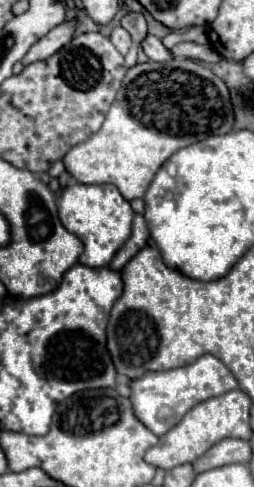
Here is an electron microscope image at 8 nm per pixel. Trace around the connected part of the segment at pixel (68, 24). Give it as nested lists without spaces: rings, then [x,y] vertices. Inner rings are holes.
[[[69,19],[69,21],[63,21],[61,25],[57,25],[55,29],[51,29],[45,37],[41,37],[29,49],[29,53],[23,57],[23,65],[29,65],[33,61],[43,61],[43,59],[51,57],[53,53],[57,53],[63,45],[67,45],[73,39],[77,25],[79,25],[79,19]]]

